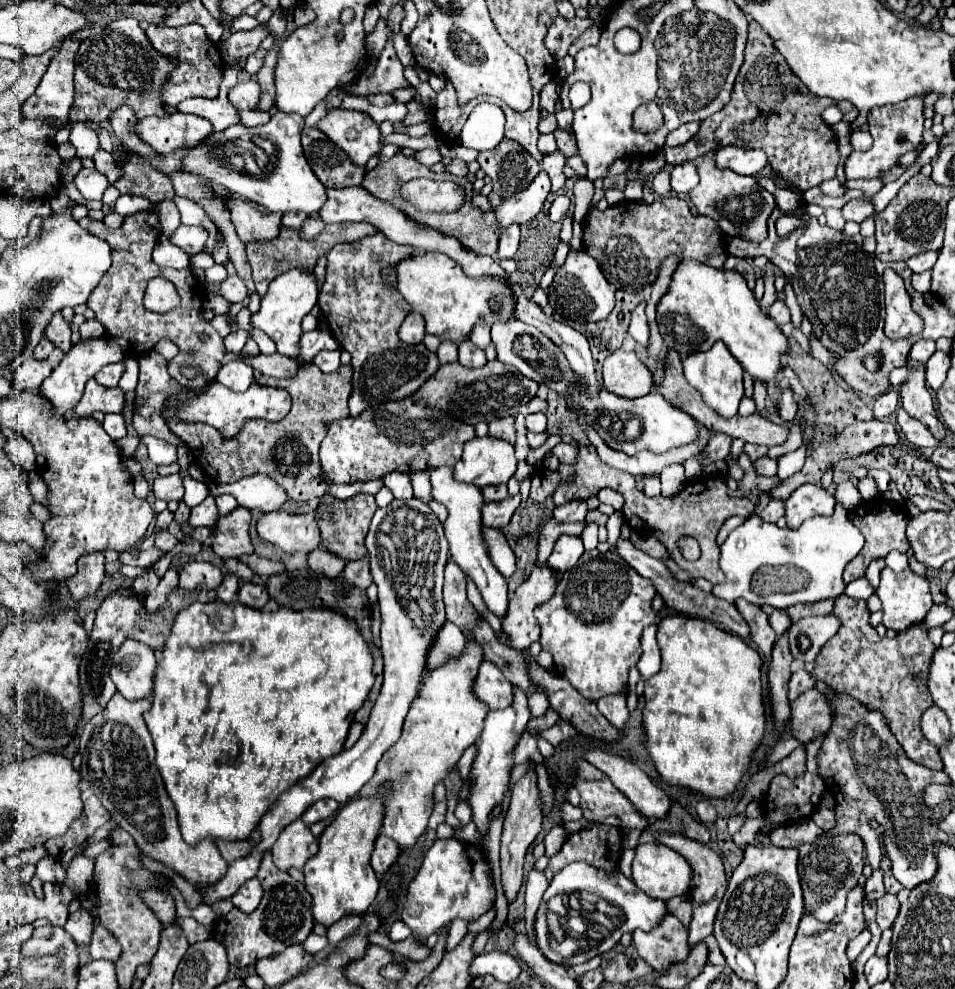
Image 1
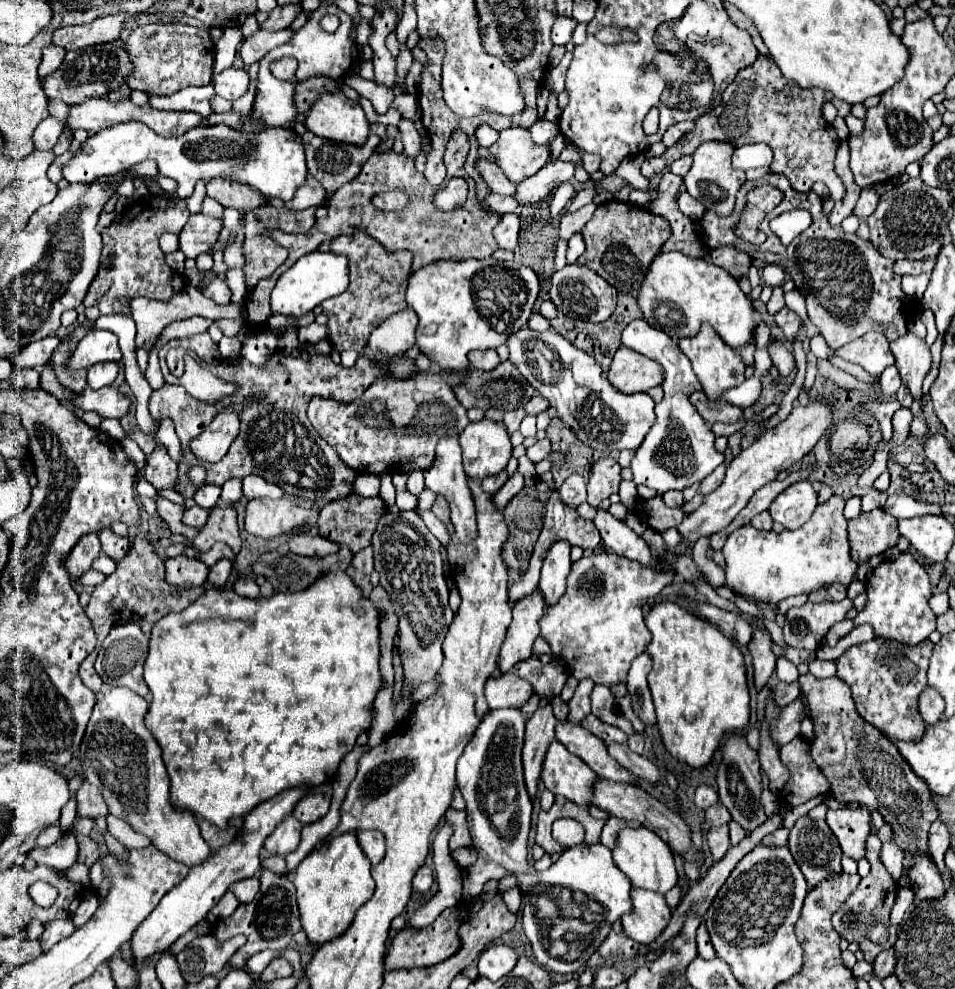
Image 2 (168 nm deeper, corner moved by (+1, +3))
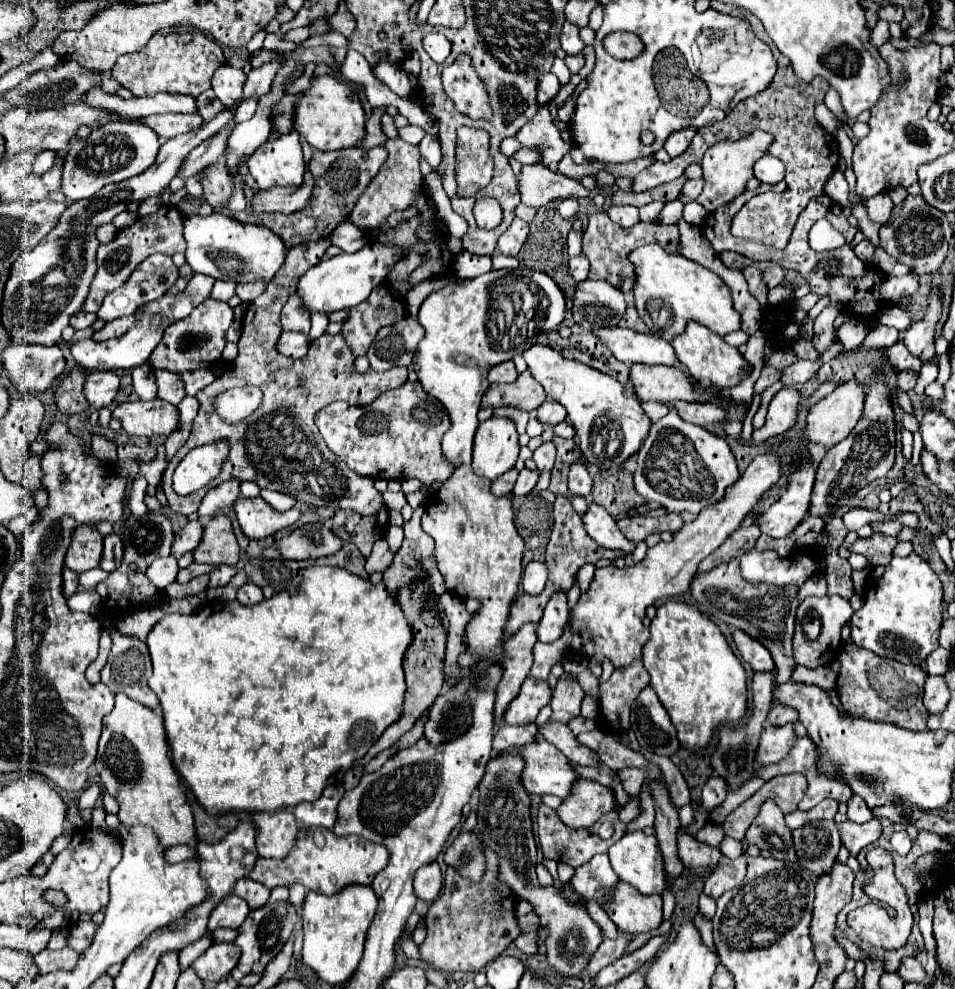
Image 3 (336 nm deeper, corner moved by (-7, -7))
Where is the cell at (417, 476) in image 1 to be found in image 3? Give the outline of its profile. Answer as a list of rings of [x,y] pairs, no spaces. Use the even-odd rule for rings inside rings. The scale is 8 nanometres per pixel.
[[[385,491],[383,493],[383,501],[389,509],[395,509],[395,511],[401,511],[405,505],[407,505],[407,499],[405,499],[405,493],[399,491],[399,493],[391,493],[391,491]]]

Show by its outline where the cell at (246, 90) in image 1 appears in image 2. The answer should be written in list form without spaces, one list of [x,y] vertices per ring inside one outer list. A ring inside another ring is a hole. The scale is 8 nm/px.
[[[229,67],[229,69],[221,71],[221,73],[215,73],[213,79],[211,79],[211,85],[213,85],[213,89],[215,89],[215,93],[219,97],[235,101],[247,91],[249,75],[247,75],[245,69]]]

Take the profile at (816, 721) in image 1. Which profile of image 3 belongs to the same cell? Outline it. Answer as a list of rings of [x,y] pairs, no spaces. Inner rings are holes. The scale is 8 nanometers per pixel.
[[[787,723],[781,727],[765,725],[765,729],[761,733],[761,743],[759,743],[755,761],[759,765],[779,763],[791,751],[791,745],[795,741],[797,741],[797,735],[793,731],[793,723]]]

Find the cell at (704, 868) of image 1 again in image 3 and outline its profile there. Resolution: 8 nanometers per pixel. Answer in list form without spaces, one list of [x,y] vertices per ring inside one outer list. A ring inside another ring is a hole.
[[[581,779],[575,783],[571,797],[567,797],[557,809],[561,821],[573,829],[591,827],[605,813],[615,809],[617,799],[615,793],[591,779]]]

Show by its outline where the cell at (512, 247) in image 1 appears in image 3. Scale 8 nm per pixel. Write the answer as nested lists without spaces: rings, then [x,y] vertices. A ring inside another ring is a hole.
[[[515,219],[513,225],[507,229],[507,233],[503,233],[503,237],[499,237],[497,251],[503,255],[517,257],[525,239],[527,239],[527,233],[529,233],[529,225],[521,219]]]

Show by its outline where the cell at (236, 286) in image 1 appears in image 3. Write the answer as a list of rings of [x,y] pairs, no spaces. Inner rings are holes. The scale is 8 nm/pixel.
[[[209,297],[207,301],[197,305],[189,317],[171,323],[165,329],[161,345],[155,347],[155,351],[149,357],[149,365],[157,369],[167,369],[171,373],[211,367],[221,359],[221,351],[225,347],[225,331],[229,329],[231,321],[233,321],[233,309],[229,307],[229,303]]]

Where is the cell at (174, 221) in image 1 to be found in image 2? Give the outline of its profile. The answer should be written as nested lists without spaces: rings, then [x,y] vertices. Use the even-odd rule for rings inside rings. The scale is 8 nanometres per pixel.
[[[164,233],[159,239],[159,245],[165,254],[178,250],[178,235],[173,233]]]

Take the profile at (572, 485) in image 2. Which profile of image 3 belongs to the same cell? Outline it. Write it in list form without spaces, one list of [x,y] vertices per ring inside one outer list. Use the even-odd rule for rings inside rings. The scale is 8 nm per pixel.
[[[575,463],[569,471],[569,493],[587,497],[591,493],[591,485],[593,485],[593,481],[591,481],[587,469],[581,463]]]

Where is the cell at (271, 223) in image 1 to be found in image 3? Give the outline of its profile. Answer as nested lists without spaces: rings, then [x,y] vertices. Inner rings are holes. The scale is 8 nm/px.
[[[217,161],[215,165],[205,169],[205,175],[201,175],[203,185],[203,197],[211,207],[219,207],[231,199],[231,193],[235,191],[235,185],[231,185],[231,173],[223,161]]]

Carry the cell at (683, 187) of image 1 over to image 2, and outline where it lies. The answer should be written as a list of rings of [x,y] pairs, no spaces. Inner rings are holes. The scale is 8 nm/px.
[[[687,155],[681,157],[681,159],[677,159],[677,161],[673,161],[671,167],[669,167],[671,173],[681,175],[681,177],[685,177],[689,173],[689,169],[691,169],[691,157],[687,157]]]

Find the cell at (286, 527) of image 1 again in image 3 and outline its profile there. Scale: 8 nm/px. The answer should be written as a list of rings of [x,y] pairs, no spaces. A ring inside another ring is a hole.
[[[239,497],[235,501],[235,511],[241,529],[249,539],[265,539],[269,535],[275,535],[277,531],[291,527],[301,517],[297,509],[289,509],[285,513],[275,511],[261,497],[253,497],[253,499]]]

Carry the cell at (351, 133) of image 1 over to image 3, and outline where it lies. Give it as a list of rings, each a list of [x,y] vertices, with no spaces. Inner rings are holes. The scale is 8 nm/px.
[[[329,75],[311,79],[311,89],[297,103],[295,109],[295,129],[307,139],[313,149],[337,151],[345,147],[355,147],[365,137],[365,111],[359,97],[343,83]]]

